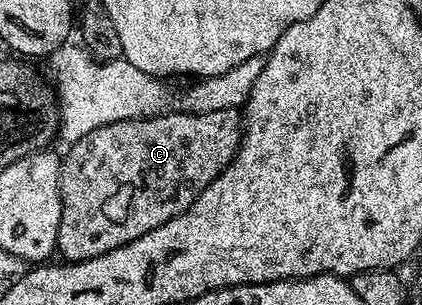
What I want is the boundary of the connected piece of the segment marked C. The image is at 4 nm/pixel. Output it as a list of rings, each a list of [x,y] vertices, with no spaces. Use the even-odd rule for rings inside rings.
[[[240,109],[226,111],[210,111],[209,113],[166,114],[163,117],[131,118],[128,121],[110,123],[108,126],[98,127],[82,139],[67,146],[68,154],[63,154],[60,162],[60,198],[62,199],[62,223],[58,227],[56,248],[59,256],[65,262],[85,261],[106,255],[142,235],[146,231],[154,231],[154,227],[162,227],[170,219],[184,213],[198,199],[200,192],[211,183],[219,173],[227,169],[228,164],[236,158],[240,149],[240,138],[244,135],[244,123]]]

